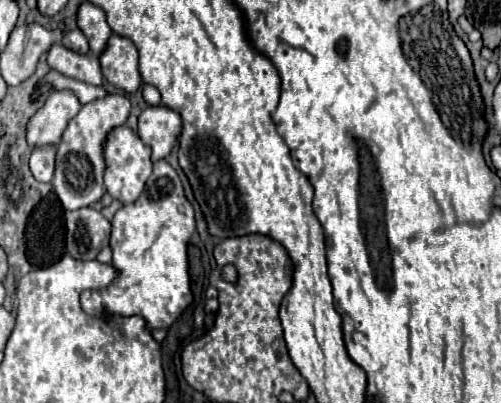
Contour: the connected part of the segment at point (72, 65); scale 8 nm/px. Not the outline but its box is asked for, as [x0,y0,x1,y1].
[47,44,103,86]

